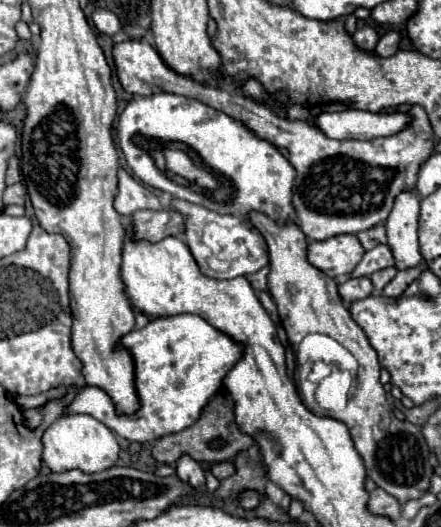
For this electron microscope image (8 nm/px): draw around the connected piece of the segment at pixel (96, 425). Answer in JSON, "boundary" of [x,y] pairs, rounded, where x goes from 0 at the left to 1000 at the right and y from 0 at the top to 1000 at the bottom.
{"boundary":[[[145,787],[132,791],[95,825],[100,860],[95,871],[113,886],[113,894],[163,894],[181,890],[190,898],[222,898],[240,894],[245,886],[259,886],[268,875],[272,844],[263,837],[263,825],[222,795],[209,787]]]}

